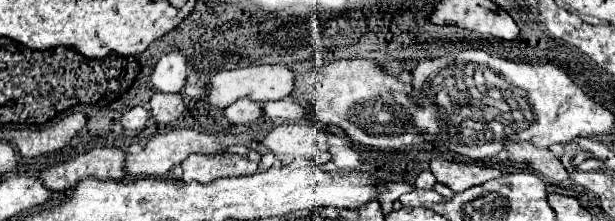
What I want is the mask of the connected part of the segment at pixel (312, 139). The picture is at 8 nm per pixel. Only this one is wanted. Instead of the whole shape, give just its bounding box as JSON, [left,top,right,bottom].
[264,124,330,166]

